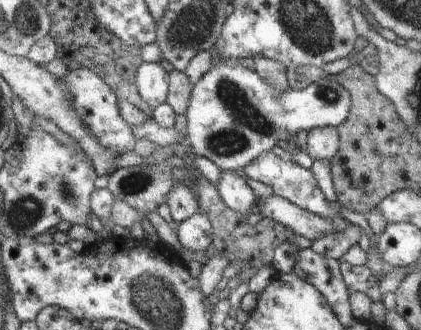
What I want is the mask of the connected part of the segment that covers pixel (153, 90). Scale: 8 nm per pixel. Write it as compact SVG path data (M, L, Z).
M143 62L136 69L136 88L138 94L152 109L166 102L168 87L168 73L159 63Z

